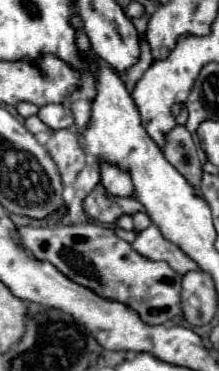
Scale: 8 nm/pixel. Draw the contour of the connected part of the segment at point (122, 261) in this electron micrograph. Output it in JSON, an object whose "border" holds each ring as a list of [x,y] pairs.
{"border":[[[87,222],[87,224],[53,226],[53,228],[49,228],[49,226],[45,226],[45,228],[25,226],[25,228],[19,228],[17,234],[21,236],[21,242],[25,244],[25,248],[29,248],[29,252],[33,252],[33,256],[37,256],[37,260],[51,262],[69,280],[91,288],[95,294],[99,294],[103,298],[119,300],[119,302],[131,306],[149,324],[163,324],[181,312],[181,298],[179,298],[181,280],[183,280],[181,274],[177,276],[177,272],[173,272],[165,262],[153,262],[153,260],[143,258],[141,254],[137,254],[131,248],[131,244],[121,240],[111,228],[107,228],[103,224],[89,224]]]}

